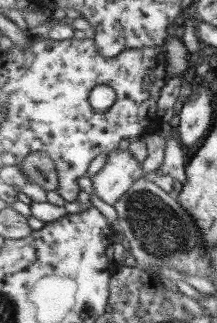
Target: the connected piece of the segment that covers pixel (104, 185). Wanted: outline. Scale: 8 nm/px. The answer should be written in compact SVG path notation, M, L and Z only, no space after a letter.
M117 149L108 153L103 168L93 176L91 183L95 195L107 204L114 206L117 201L143 176L143 164L128 149Z

